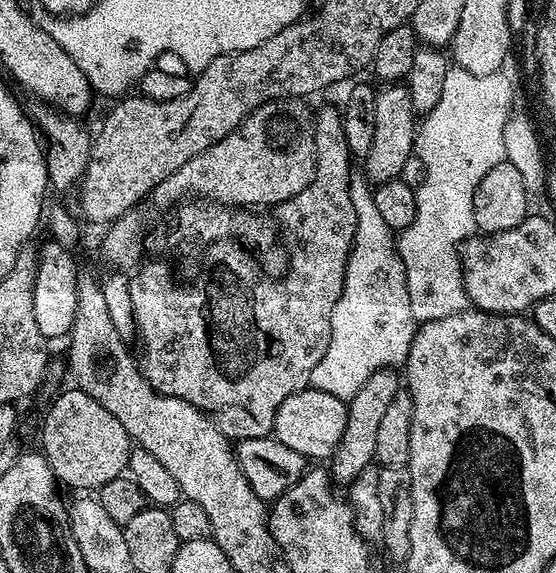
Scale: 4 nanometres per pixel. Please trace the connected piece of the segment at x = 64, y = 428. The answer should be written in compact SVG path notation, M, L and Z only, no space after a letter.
M75 386L69 388L69 392L62 393L49 406L40 428L39 447L61 485L98 490L106 486L106 482L125 475L134 441L126 434L126 426L122 426L106 406L94 402L90 394Z

